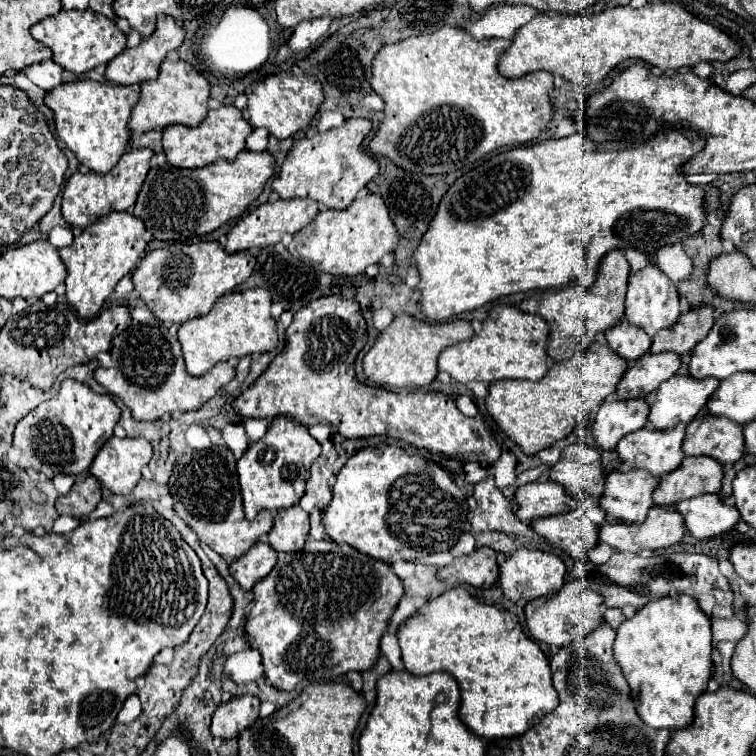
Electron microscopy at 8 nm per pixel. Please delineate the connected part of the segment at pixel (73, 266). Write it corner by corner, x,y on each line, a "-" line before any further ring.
115,212
81,230
71,246
59,250
61,260
67,268
67,300
75,306
81,318
93,318
117,282
137,266
141,252
147,248
143,232
145,224
137,216
129,212

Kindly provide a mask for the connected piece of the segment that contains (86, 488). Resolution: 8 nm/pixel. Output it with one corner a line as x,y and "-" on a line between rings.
89,476
83,482
75,482
69,494
57,498
55,508
59,514
85,518
95,510
99,500
101,500
101,484
97,482
97,478

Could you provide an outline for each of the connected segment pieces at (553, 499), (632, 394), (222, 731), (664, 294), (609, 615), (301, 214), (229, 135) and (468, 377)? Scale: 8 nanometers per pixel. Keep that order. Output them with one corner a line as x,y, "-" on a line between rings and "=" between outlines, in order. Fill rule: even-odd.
553,480
529,482
517,488
515,502
519,504
517,518
529,524
533,518
563,514
577,508
578,500
561,484
=
661,352
637,358
617,384
617,398
645,398
657,390
661,382
677,374
681,366
679,354
=
233,696
233,700
217,706
213,712
213,722
211,722
211,734
219,738
235,738
249,726
259,716
259,698
257,696
=
649,264
647,268
629,274
629,286
627,286
627,296
625,296
625,318
633,322
635,326
641,326
649,336
655,336
655,332
673,326
677,322
681,310
679,310
679,294
673,282
657,270
657,266
=
607,608
607,612
603,614
603,618
605,618
605,622
607,622
613,630
617,630
617,628
619,628
619,624
625,620
619,608
=
293,198
293,200
277,200
277,202
267,202
245,214
243,218
237,220
237,224
229,230
227,234
227,252
241,252
241,250
251,250
251,248
265,248
281,242
285,234
295,234
301,228
305,228
319,212
319,204
311,198
=
221,106
219,110
209,110
209,116
197,128
187,128
179,124
167,126
163,130
163,150
167,162
177,168
203,168
219,158
233,160
241,150
245,150
245,138
251,132
253,126
235,106
=
493,306
489,312
487,320
483,322
483,330
473,336
467,342
459,342
455,346
449,346
441,352
439,356
439,370
447,372
455,382
459,384
469,384
473,380
479,382
497,382
497,380
507,380
507,378
519,378
519,380
541,380
547,374
547,338
549,338
549,326
541,316
535,314
525,314
517,308
511,306

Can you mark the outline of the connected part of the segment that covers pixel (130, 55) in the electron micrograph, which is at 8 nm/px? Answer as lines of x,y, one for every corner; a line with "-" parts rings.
161,14
161,18
157,18
157,20
159,20
157,28
149,38
145,38
137,48
125,48
117,58
113,58
107,64
107,74
105,76
107,76
109,82
129,86
129,84
135,84
135,82
145,82
145,80
155,80
157,78
159,66
165,60
167,52
177,50
183,44
183,38
185,38
185,30
175,18
171,18
167,14

